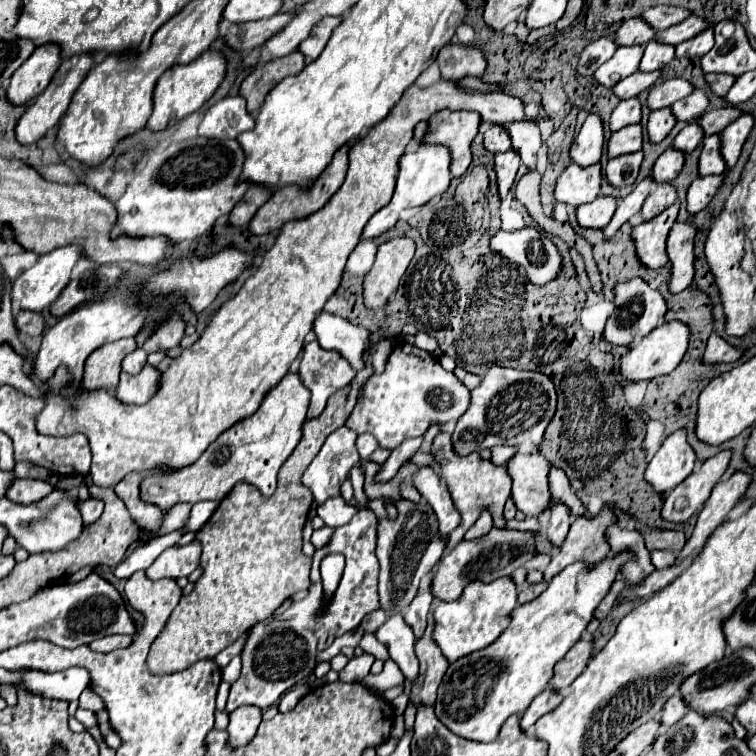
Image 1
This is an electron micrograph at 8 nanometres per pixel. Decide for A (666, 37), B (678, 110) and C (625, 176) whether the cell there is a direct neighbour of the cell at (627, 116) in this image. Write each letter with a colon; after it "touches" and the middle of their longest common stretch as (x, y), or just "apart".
A: apart
B: apart
C: apart

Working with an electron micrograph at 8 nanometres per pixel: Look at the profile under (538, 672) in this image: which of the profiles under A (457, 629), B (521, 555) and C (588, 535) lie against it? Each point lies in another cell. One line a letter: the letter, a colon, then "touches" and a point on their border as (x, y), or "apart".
A: touches (492, 642)
B: apart
C: touches (580, 563)

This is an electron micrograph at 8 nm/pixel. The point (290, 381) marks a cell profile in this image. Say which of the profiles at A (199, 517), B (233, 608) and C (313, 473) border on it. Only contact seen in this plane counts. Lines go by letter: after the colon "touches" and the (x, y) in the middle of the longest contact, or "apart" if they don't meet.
A: touches (205, 500)
B: touches (276, 476)
C: apart

